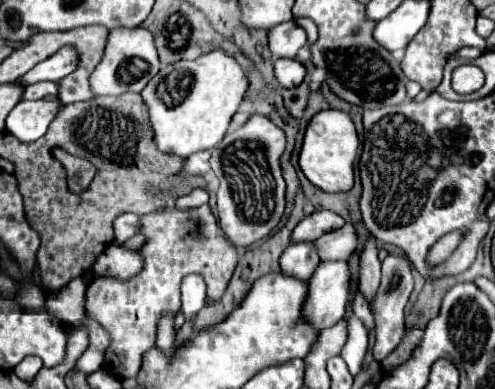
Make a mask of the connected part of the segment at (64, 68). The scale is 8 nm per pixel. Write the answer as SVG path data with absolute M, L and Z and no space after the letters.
M62 48L62 50L56 52L52 58L48 58L46 62L36 64L30 72L26 72L26 74L18 80L18 84L28 86L28 84L42 82L42 80L58 82L60 78L68 76L68 74L76 68L76 62L78 62L76 50L72 50L72 48Z

